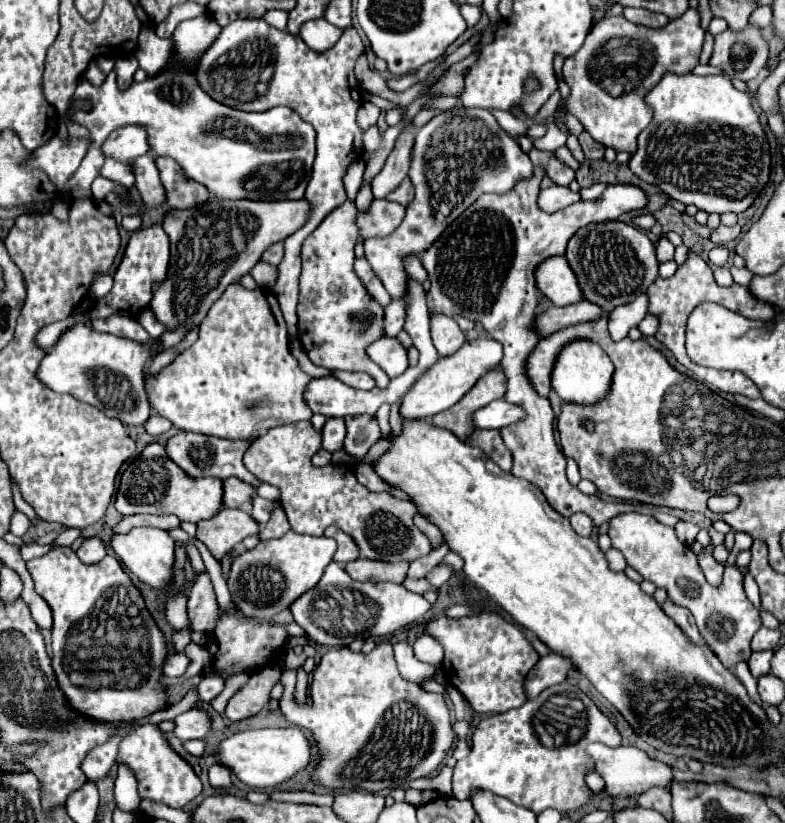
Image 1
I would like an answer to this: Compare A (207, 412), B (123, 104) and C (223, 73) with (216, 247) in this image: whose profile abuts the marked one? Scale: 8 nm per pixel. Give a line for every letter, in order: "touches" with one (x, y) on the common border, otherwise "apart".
A: touches (215, 301)
B: touches (259, 200)
C: touches (306, 222)

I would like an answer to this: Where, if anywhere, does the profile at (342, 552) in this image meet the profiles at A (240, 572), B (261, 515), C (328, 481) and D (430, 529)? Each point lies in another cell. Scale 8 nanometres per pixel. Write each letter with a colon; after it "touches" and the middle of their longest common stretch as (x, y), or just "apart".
A: touches (334, 541)
B: apart
C: touches (347, 534)
D: apart

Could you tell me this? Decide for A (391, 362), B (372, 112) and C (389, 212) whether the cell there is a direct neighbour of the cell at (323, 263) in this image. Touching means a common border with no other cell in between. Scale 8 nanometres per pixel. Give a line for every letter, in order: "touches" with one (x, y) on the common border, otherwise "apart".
A: touches (373, 361)
B: apart
C: touches (357, 225)

